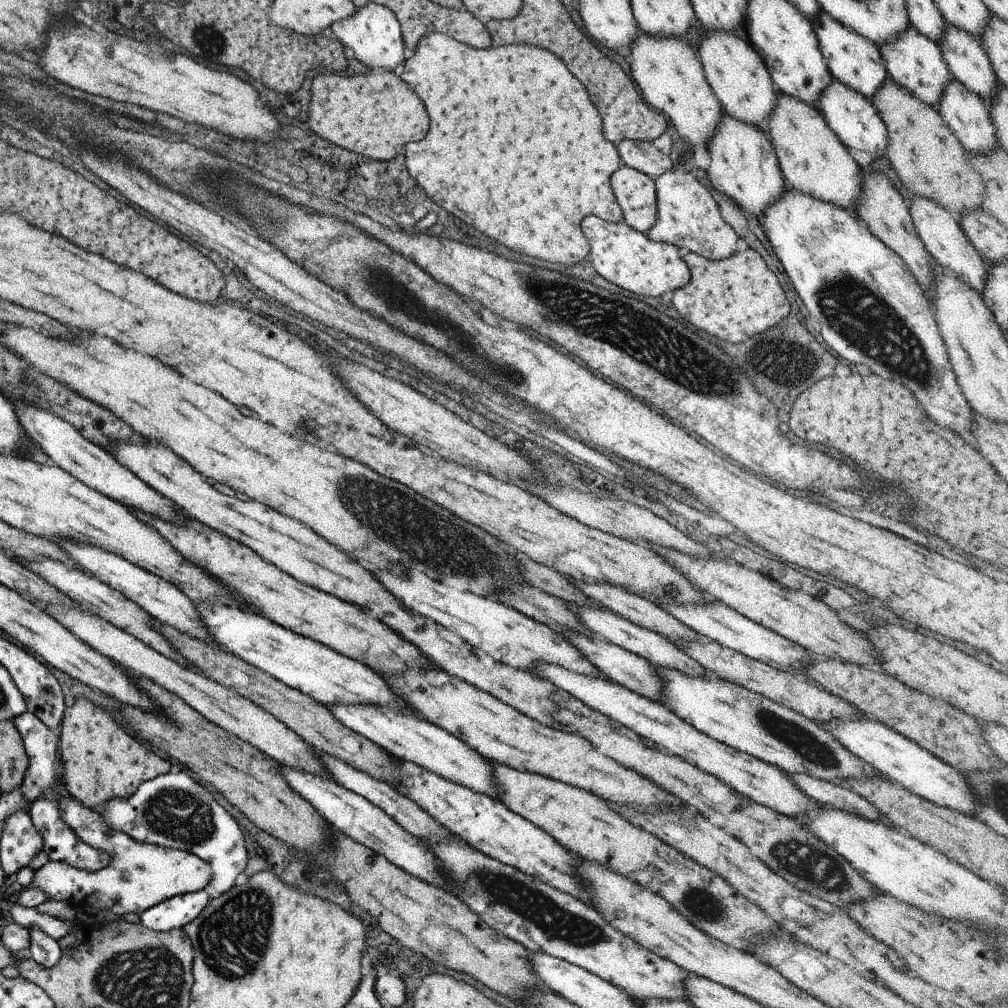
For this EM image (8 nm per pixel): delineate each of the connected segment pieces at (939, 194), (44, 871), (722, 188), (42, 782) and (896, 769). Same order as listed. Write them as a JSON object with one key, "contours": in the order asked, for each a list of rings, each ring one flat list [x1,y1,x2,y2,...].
{"contours":[[[889,77,883,82,883,88,877,90,877,94,869,101,877,112,885,129,887,130,887,148,885,155,889,160,897,178,901,180,901,184,911,193,912,197,921,196,925,200,931,200,935,204,939,204,941,208,945,208,957,220,971,210,981,209,981,202,985,188,979,172,968,164,968,156,957,138,953,136,947,124,943,122,936,108,931,108,927,104,915,100,909,92,905,92,903,88,899,88]],[[72,797,57,802,61,820,73,830,73,834,84,844,103,850,111,856,109,864,96,872,72,868,69,864,48,861,33,872,31,884,22,890,37,888,47,899,68,902,74,906,82,904,89,896,101,896,103,908,111,914,124,917,135,913,140,916,145,910,173,896,197,892,209,882,210,868,189,851,175,850,163,846,139,843,123,832,112,830,103,821,103,816,89,810]],[[723,113,706,150,709,155,706,174,710,186,729,197,753,224,759,222,763,212,767,212,769,204,783,196,783,176,764,130,733,120]],[[26,711,21,716,13,719,12,722,21,738,22,746,27,756,27,769,19,790,21,790,21,796,25,798,25,802,31,804,45,790,51,790,55,786,57,778,60,778,60,774,57,774,57,756,60,756,58,733,54,733,49,728,46,728,45,724,42,724,33,714]],[[862,715,859,720,839,718,839,720,823,722,821,727,831,734,831,738,837,740,847,752,851,752,857,760,863,760,865,764,869,764,871,770,877,770,879,777,899,785,907,792,936,806,946,807,965,815,970,816,973,810,977,810,971,788,967,786,961,773,943,764,933,754,919,748,916,743,884,726,874,717]]]}

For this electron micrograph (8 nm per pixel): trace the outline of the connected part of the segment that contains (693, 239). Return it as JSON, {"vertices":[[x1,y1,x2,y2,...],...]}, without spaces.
{"vertices":[[667,170,654,180,657,202,655,224,646,233,655,242,686,248,707,260,725,260,736,252,738,237,721,218,717,203,709,192,689,172]]}

